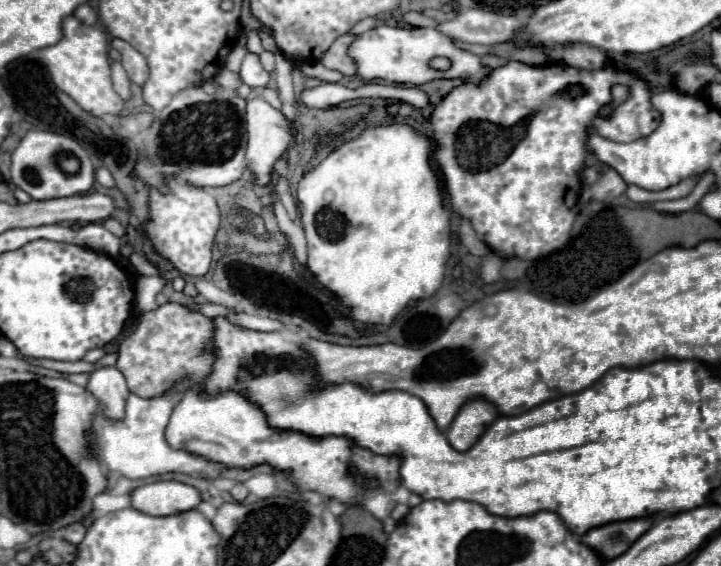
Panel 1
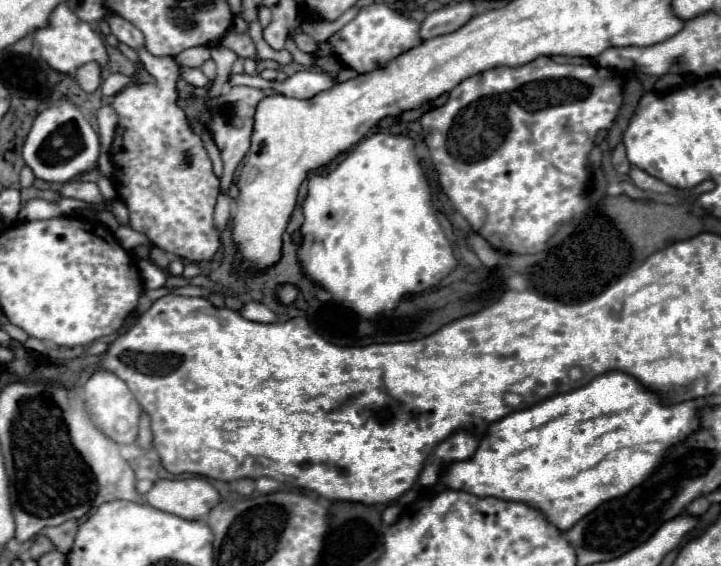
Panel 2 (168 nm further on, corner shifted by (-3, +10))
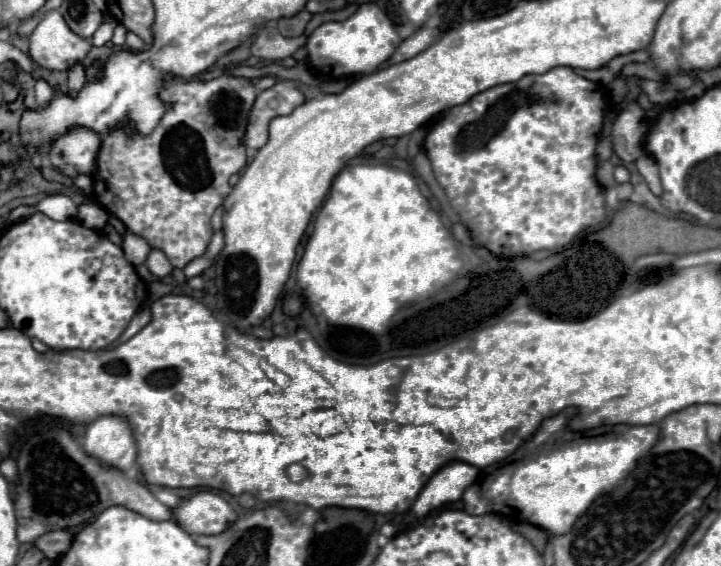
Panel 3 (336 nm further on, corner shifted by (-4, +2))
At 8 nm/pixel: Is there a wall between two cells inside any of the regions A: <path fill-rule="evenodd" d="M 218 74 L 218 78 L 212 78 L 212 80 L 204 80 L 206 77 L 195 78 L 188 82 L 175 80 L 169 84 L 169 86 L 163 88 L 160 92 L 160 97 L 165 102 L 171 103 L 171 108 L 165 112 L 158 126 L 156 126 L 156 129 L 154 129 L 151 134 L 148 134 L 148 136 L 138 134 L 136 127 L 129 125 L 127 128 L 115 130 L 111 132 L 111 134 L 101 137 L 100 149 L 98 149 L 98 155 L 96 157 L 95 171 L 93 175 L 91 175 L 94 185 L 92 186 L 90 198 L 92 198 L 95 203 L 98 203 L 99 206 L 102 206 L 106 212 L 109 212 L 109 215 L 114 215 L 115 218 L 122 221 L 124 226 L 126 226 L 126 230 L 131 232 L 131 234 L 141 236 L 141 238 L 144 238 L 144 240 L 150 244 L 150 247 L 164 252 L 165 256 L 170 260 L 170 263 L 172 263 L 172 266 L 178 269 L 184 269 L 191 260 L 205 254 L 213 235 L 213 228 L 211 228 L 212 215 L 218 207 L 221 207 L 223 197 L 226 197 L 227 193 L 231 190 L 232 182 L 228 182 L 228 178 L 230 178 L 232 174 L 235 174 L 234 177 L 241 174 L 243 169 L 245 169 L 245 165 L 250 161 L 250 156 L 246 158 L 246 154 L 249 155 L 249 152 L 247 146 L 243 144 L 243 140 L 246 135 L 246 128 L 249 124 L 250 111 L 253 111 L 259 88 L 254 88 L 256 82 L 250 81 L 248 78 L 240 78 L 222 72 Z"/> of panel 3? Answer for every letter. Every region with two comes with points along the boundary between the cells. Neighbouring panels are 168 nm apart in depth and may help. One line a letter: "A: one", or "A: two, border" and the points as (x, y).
A: one

